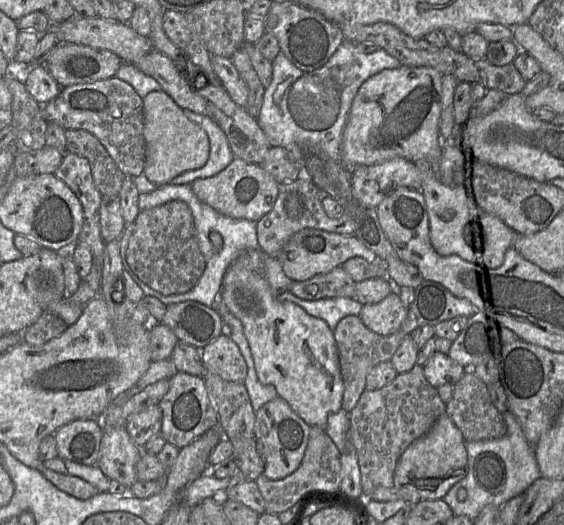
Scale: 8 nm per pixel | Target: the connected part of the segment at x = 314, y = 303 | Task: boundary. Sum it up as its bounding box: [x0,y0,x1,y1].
[296,297,362,332]

